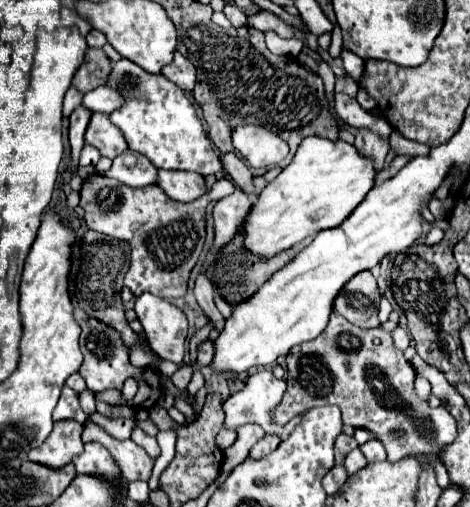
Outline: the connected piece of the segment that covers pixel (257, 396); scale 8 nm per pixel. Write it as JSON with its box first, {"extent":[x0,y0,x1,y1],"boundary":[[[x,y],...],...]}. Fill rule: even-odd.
{"extent":[222,371,304,441],"boundary":[[[258,371],[258,373],[250,375],[248,381],[246,381],[246,387],[244,387],[242,391],[238,391],[238,393],[232,393],[232,395],[224,401],[224,405],[222,405],[222,407],[224,407],[224,413],[226,413],[224,429],[238,429],[238,427],[242,427],[242,425],[246,425],[246,423],[258,423],[266,433],[278,435],[282,441],[286,441],[286,439],[290,437],[292,429],[296,429],[296,425],[302,421],[304,413],[300,413],[298,419],[292,419],[292,421],[286,423],[286,425],[274,425],[274,423],[270,423],[270,409],[272,409],[276,403],[280,403],[284,391],[286,391],[286,381],[284,381],[284,379],[276,379],[276,377],[272,375],[272,371]]]}

